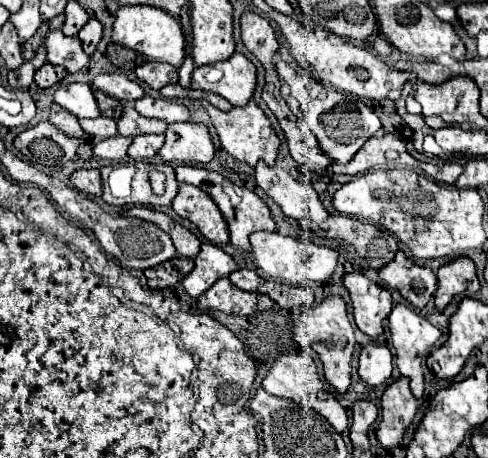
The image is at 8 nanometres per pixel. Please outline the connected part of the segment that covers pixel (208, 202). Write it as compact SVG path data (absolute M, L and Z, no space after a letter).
M179 185L179 193L171 207L183 219L189 219L209 241L223 247L229 243L227 223L213 199L193 185Z

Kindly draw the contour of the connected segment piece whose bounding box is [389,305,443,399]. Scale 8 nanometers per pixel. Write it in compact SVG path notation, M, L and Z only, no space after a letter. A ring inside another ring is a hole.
M395 305L393 307L393 311L389 313L389 331L391 331L393 347L397 351L397 367L399 367L401 375L411 381L413 395L417 399L423 399L423 389L425 389L423 369L425 369L425 361L431 355L435 343L441 339L443 333L435 325L431 325L427 319L417 315L413 307L407 307L407 305Z

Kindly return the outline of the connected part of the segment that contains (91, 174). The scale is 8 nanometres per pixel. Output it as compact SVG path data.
M81 169L81 171L75 171L71 175L71 183L87 193L87 195L101 195L101 173L99 169Z

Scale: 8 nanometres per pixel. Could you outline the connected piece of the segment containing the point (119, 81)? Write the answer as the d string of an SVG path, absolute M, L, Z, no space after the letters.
M113 73L97 75L93 81L93 89L107 93L123 103L133 103L145 95L145 91L135 81L131 81L125 75L113 75Z

